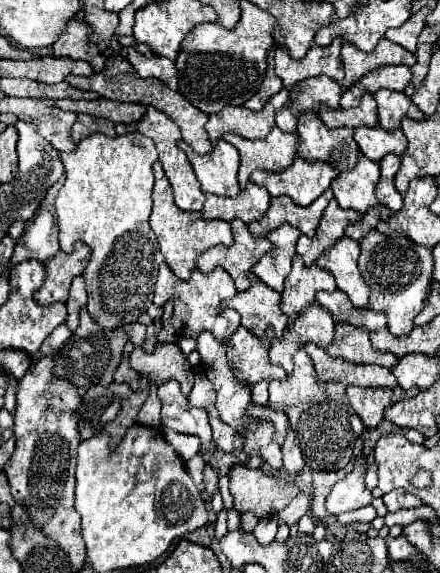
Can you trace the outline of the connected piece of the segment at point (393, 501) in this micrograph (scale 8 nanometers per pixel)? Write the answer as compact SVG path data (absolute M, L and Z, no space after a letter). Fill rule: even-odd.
M393 490L393 492L385 494L383 502L385 502L389 512L397 512L397 510L403 510L403 508L415 508L415 506L423 504L419 498L415 498L413 494L409 494L405 490Z

